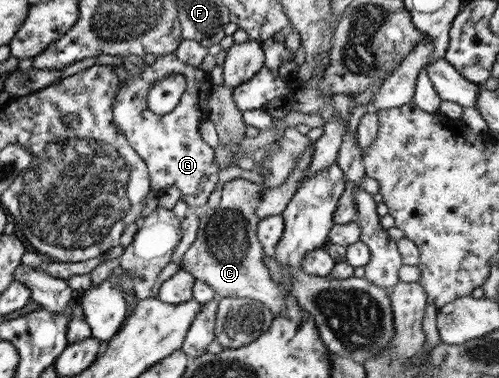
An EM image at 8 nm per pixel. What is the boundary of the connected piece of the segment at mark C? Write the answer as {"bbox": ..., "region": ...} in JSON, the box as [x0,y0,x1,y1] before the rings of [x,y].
{"bbox":[179,141,314,317],"region":[[[310,141],[310,144],[305,148],[305,153],[301,156],[300,161],[296,163],[296,166],[293,168],[293,171],[291,171],[291,173],[289,174],[289,177],[287,177],[287,179],[281,185],[279,185],[279,187],[267,189],[259,183],[249,182],[248,180],[245,180],[243,178],[234,178],[233,180],[225,182],[225,184],[223,184],[221,188],[219,204],[214,208],[212,215],[211,208],[209,209],[209,211],[207,211],[207,213],[209,213],[209,219],[201,219],[201,223],[199,223],[199,231],[196,231],[195,240],[182,256],[181,263],[179,265],[180,269],[186,271],[187,273],[190,273],[196,279],[196,281],[206,283],[214,291],[214,293],[219,294],[221,297],[251,298],[260,301],[263,305],[265,305],[265,307],[269,309],[269,311],[272,313],[272,317],[275,317],[276,315],[278,315],[278,313],[281,313],[285,309],[284,289],[274,282],[272,277],[270,277],[269,272],[265,267],[265,264],[262,262],[262,257],[265,255],[263,248],[260,246],[260,243],[258,242],[256,236],[257,223],[259,223],[261,219],[265,219],[265,217],[280,215],[280,213],[283,211],[283,208],[287,205],[288,199],[292,196],[292,193],[295,193],[295,190],[299,187],[299,183],[301,183],[300,179],[304,179],[304,171],[306,170],[308,161],[312,156],[313,142],[314,141]]]}

